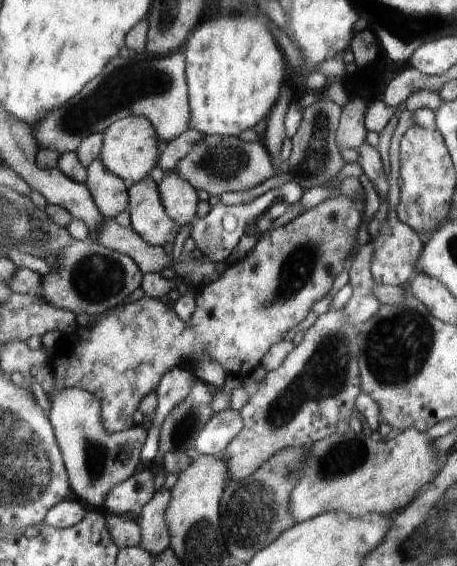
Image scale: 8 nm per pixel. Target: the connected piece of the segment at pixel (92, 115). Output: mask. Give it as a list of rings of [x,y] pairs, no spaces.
[[[183,51],[149,61],[147,59],[131,61],[131,59],[121,59],[117,55],[111,61],[111,65],[107,65],[107,69],[103,68],[102,71],[103,73],[94,77],[77,95],[67,100],[61,107],[55,108],[41,123],[35,125],[35,139],[41,148],[56,151],[59,155],[75,152],[85,136],[97,132],[103,134],[114,121],[127,116],[148,118],[157,130],[158,136],[167,143],[191,128],[189,86],[186,85],[186,57]]]

